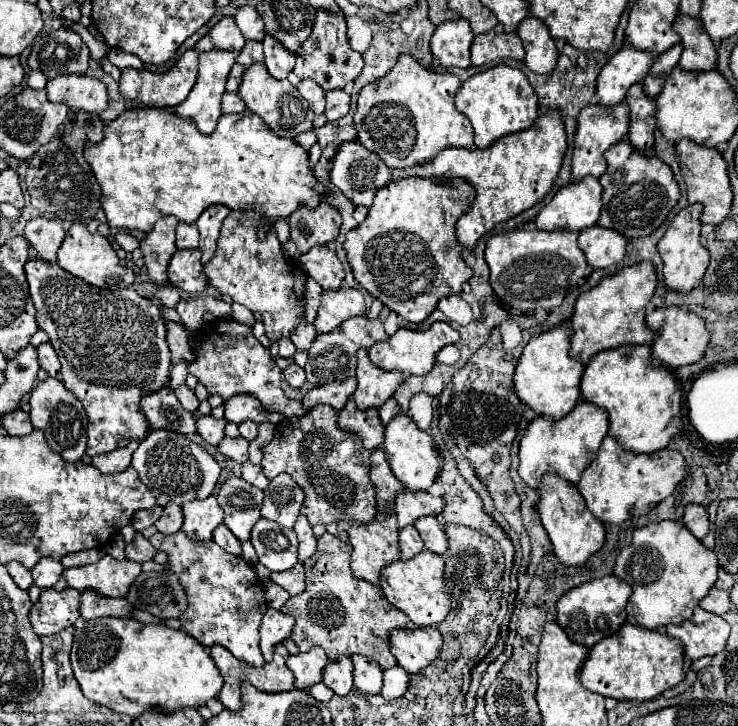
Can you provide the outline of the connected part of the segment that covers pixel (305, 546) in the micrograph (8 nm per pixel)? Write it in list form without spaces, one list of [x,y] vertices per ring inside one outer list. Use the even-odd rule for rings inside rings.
[[[299,515],[293,529],[295,529],[297,539],[299,539],[299,563],[303,563],[307,557],[311,557],[315,553],[315,535],[311,531],[307,517],[303,517],[303,515]]]

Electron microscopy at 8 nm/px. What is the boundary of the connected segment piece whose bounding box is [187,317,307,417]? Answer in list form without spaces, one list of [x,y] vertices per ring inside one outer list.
[[[231,317],[213,321],[197,331],[195,359],[187,361],[187,369],[199,379],[199,383],[207,387],[209,395],[219,395],[223,401],[245,393],[257,397],[267,411],[279,411],[285,417],[301,417],[307,413],[301,403],[291,403],[283,395],[279,385],[282,382],[282,370],[273,363],[269,349],[255,339],[249,325],[243,325]]]

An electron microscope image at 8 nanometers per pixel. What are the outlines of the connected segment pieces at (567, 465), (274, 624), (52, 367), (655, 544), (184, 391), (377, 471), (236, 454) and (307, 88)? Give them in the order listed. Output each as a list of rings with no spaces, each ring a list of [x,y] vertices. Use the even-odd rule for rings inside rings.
[[[579,401],[571,409],[571,413],[567,413],[559,421],[535,417],[519,443],[519,477],[531,489],[539,489],[541,477],[549,471],[555,471],[561,479],[567,479],[569,483],[577,483],[583,469],[593,461],[603,437],[607,435],[607,425],[607,413],[587,401]]]
[[[267,609],[261,627],[259,627],[259,635],[261,635],[261,653],[265,657],[265,661],[271,661],[273,657],[273,647],[281,641],[285,641],[287,637],[291,637],[291,629],[295,625],[295,619],[291,615],[285,615],[277,609]]]
[[[51,343],[39,345],[39,347],[37,347],[37,353],[39,353],[39,365],[41,365],[51,377],[61,379],[61,377],[59,377],[59,373],[61,373],[61,369],[59,369],[59,359],[57,359],[57,353],[55,353],[55,349],[51,347]]]
[[[681,521],[647,523],[645,527],[633,531],[631,545],[623,547],[621,553],[617,555],[613,575],[619,577],[621,581],[627,581],[633,589],[625,609],[627,619],[645,629],[661,629],[669,623],[679,625],[693,615],[693,609],[707,595],[709,587],[717,581],[717,557],[699,539],[695,539],[695,535]]]
[[[181,385],[181,387],[175,391],[175,395],[177,395],[179,403],[183,405],[183,409],[187,409],[187,411],[191,411],[191,413],[195,413],[195,411],[197,411],[199,401],[197,401],[195,393],[193,393],[187,385]]]
[[[373,449],[369,477],[371,477],[371,483],[375,485],[375,491],[377,491],[377,503],[379,503],[377,509],[379,509],[379,517],[381,517],[383,509],[393,507],[395,495],[403,489],[403,483],[393,477],[383,449]]]
[[[223,437],[223,441],[217,445],[217,451],[229,459],[233,459],[235,463],[245,463],[247,461],[247,441],[243,441],[243,437],[231,439],[231,437]]]
[[[305,79],[297,85],[299,93],[307,99],[309,107],[315,111],[315,115],[321,115],[323,109],[325,109],[325,93],[323,89],[313,81],[313,79]]]

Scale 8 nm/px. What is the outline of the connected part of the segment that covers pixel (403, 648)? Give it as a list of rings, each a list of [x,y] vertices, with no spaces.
[[[435,627],[391,631],[391,653],[395,655],[397,665],[407,673],[417,673],[439,657],[441,643],[441,635]]]

